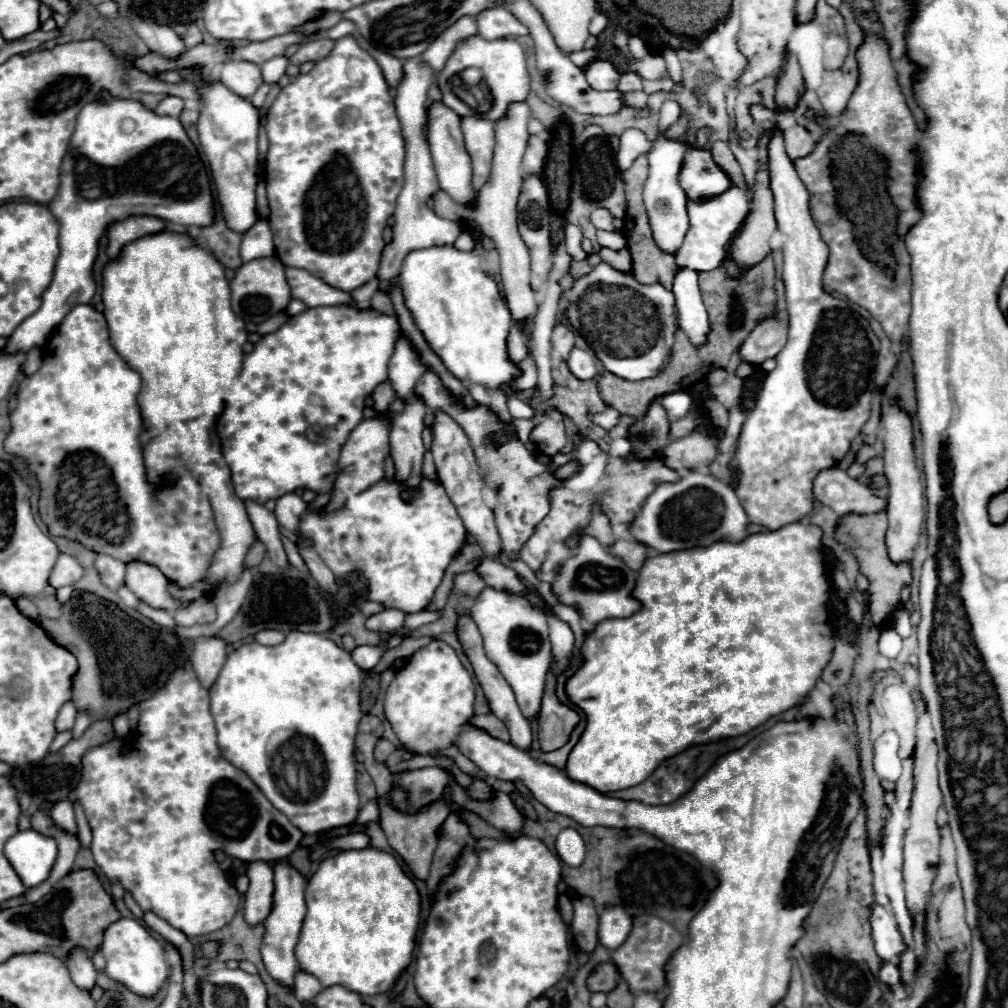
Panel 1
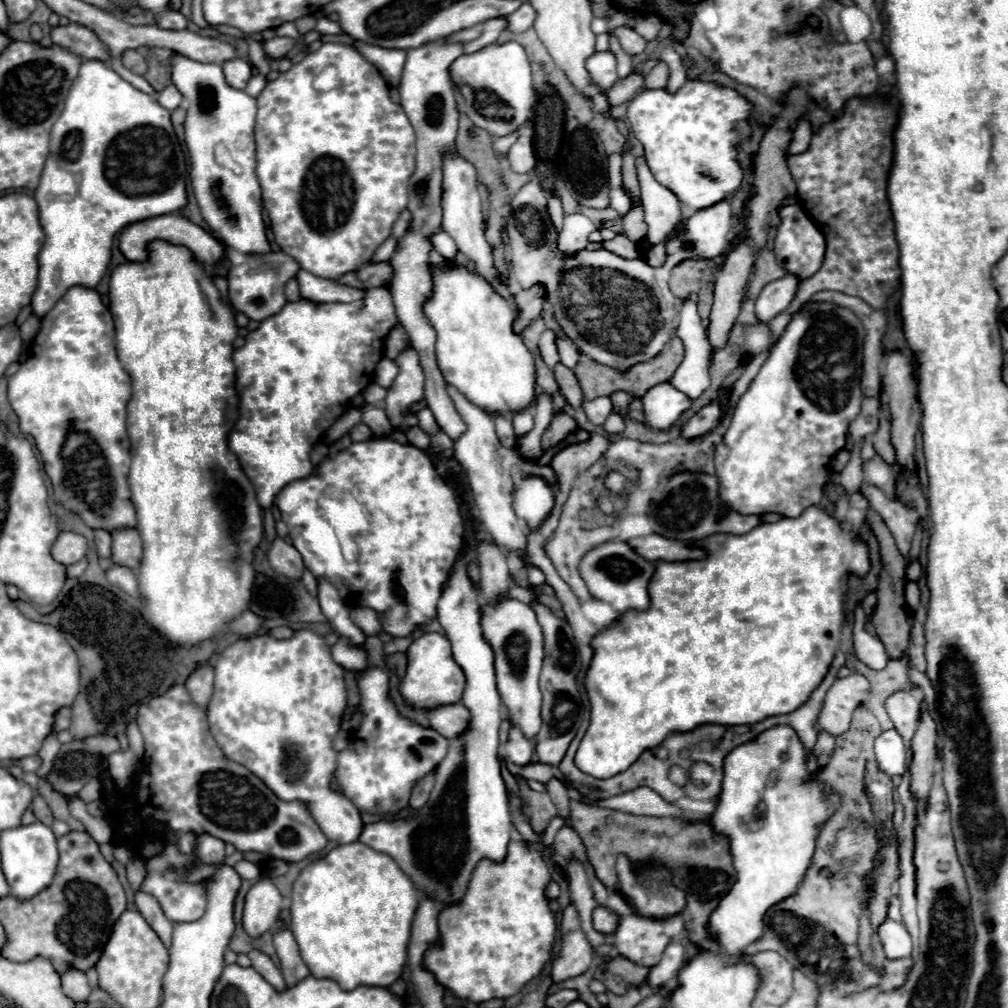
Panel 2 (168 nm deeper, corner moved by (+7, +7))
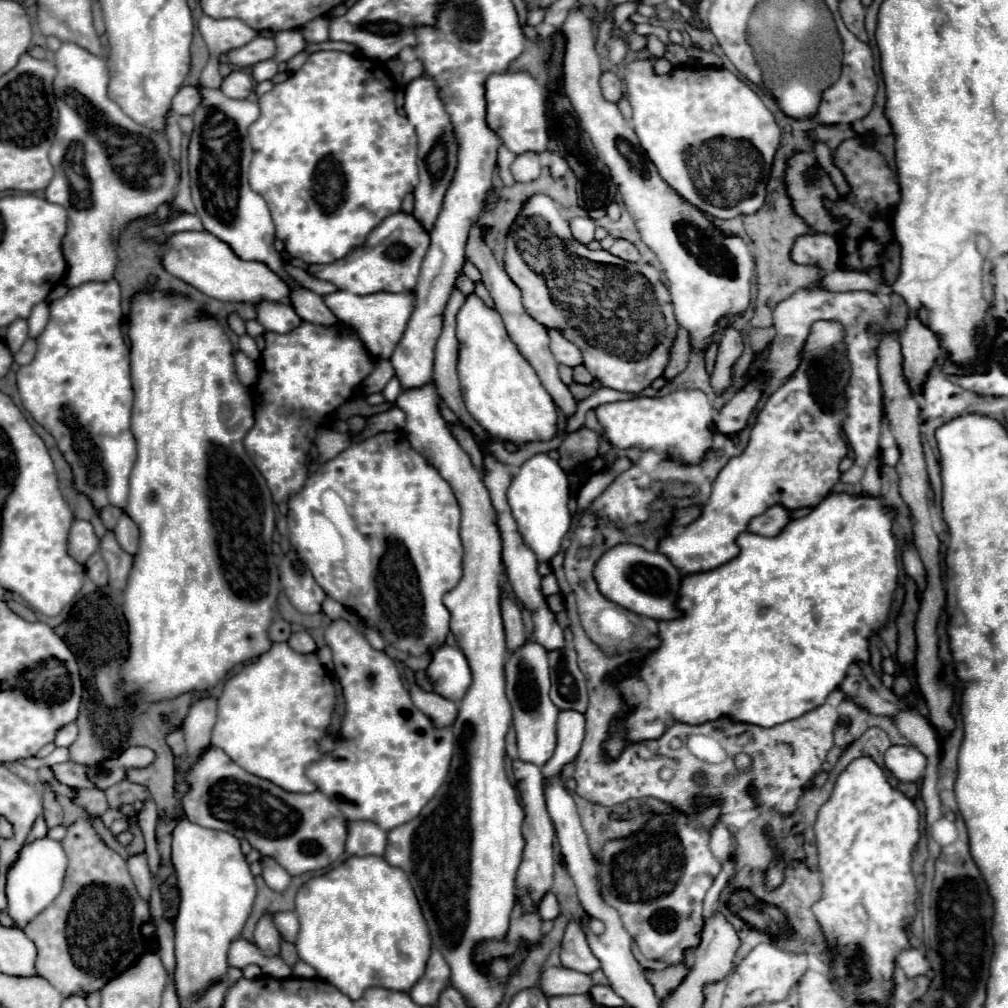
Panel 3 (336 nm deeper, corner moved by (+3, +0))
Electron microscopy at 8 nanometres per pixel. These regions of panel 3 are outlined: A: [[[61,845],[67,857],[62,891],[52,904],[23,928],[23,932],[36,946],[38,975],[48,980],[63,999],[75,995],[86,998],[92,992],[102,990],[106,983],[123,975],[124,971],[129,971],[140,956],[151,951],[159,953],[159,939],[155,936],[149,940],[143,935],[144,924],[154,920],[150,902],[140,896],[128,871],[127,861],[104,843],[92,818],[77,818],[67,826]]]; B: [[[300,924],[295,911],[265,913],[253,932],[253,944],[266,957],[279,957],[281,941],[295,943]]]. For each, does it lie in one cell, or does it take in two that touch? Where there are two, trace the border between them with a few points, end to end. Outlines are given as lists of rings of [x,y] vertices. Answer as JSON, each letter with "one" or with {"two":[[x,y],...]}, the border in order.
{"A":"one","B":{"two":[[271,913],[269,917],[283,939]]}}

